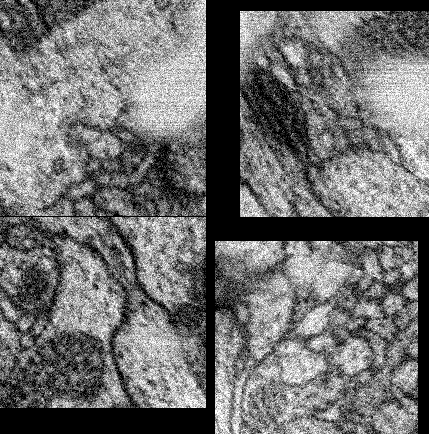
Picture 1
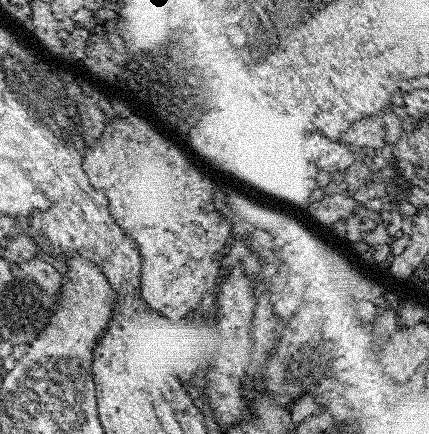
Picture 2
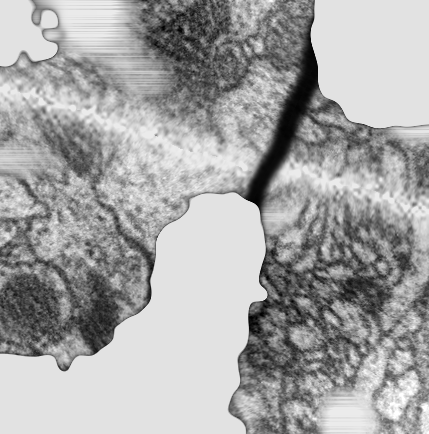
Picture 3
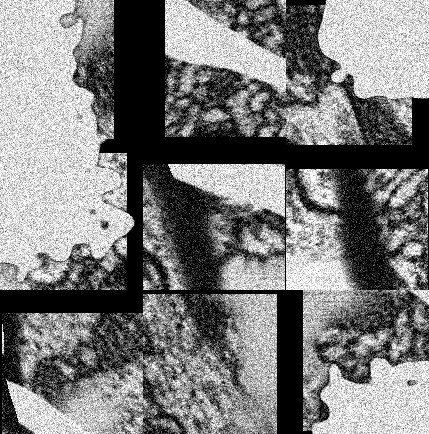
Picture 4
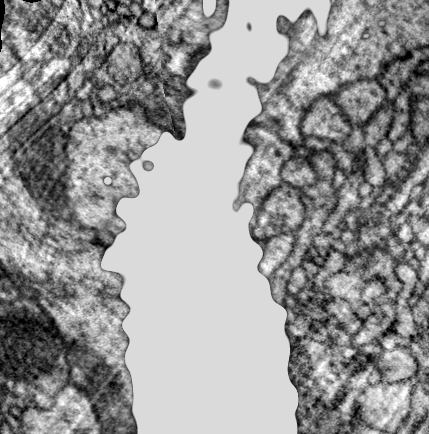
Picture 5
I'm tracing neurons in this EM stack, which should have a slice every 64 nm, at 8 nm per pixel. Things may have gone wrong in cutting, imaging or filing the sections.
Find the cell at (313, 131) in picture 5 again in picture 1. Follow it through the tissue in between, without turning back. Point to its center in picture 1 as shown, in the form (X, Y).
(104, 145)

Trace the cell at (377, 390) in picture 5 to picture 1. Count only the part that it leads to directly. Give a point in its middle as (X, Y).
(395, 420)

